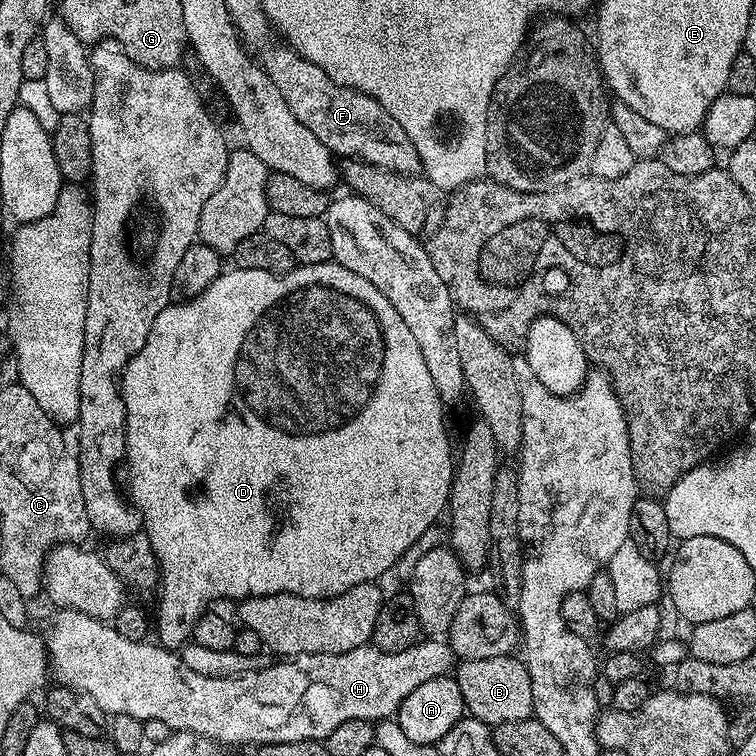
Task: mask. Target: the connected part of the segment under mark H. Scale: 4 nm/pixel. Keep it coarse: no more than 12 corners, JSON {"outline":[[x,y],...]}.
{"outline":[[73,608],[50,676],[223,744],[322,742],[449,675],[424,638],[206,678]]}

